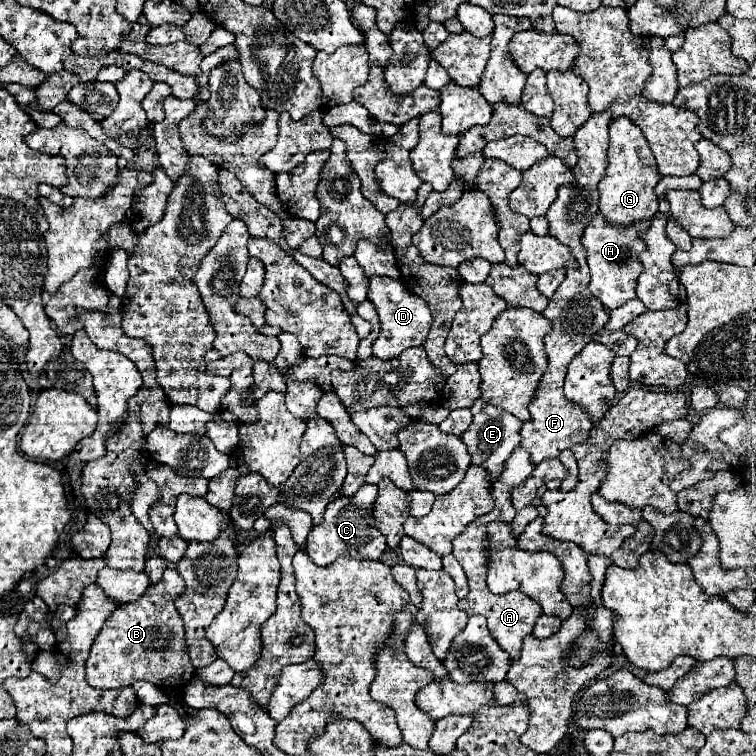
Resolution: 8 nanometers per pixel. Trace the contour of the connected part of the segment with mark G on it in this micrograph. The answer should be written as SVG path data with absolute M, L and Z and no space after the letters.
M619 116L609 124L609 168L607 176L599 182L599 210L603 216L619 226L629 226L643 218L653 218L659 208L655 186L661 180L655 158L643 132L627 118Z

